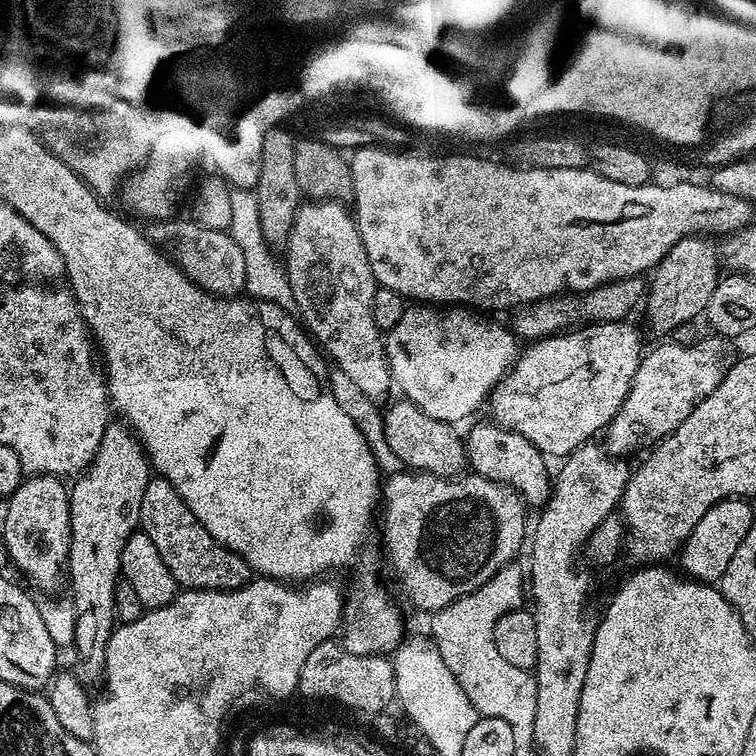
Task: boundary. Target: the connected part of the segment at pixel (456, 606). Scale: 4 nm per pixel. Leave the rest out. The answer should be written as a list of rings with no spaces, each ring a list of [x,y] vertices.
[[[519,563],[507,564],[504,568],[499,568],[490,579],[487,580],[478,590],[458,598],[450,606],[440,609],[431,617],[432,629],[430,635],[436,641],[438,650],[441,651],[442,658],[449,664],[453,674],[460,680],[460,684],[468,696],[472,699],[480,716],[490,718],[502,718],[502,722],[510,725],[510,730],[514,730],[514,746],[517,750],[533,747],[534,741],[534,714],[538,706],[538,690],[536,689],[535,675],[529,669],[510,666],[498,654],[498,646],[494,646],[494,626],[502,614],[512,612],[515,608],[521,607],[526,600],[526,572],[519,568]]]

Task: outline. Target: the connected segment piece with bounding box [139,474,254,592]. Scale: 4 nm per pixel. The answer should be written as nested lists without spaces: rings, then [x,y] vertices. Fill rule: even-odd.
[[[153,475],[146,486],[146,494],[142,494],[139,531],[145,532],[150,538],[150,542],[154,542],[154,546],[158,546],[158,554],[162,554],[162,562],[166,562],[166,566],[170,566],[170,574],[174,574],[177,585],[188,586],[195,582],[201,588],[229,592],[232,588],[240,588],[253,579],[252,567],[238,554],[222,547],[208,533],[206,526],[202,526],[202,522],[198,522],[198,518],[194,518],[190,506],[186,506],[186,502],[178,494],[178,490],[174,490],[174,486],[170,486],[170,482],[165,476]]]

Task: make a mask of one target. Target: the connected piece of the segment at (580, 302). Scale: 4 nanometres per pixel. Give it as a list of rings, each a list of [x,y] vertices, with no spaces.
[[[629,278],[627,280],[614,280],[611,284],[602,284],[598,288],[592,288],[583,294],[561,294],[553,296],[551,300],[539,300],[537,304],[527,305],[515,313],[516,316],[510,323],[510,328],[517,337],[523,338],[525,341],[535,342],[545,336],[554,336],[565,330],[571,329],[573,326],[583,325],[585,322],[603,322],[606,320],[624,320],[627,312],[636,304],[636,299],[641,299],[642,293],[645,291],[646,284],[643,279]]]

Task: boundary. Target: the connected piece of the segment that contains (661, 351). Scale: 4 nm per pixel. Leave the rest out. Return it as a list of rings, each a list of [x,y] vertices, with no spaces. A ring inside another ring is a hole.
[[[715,334],[709,337],[709,340],[701,338],[694,344],[660,344],[649,356],[647,353],[641,359],[622,406],[606,429],[606,448],[611,455],[624,458],[627,457],[627,452],[634,451],[640,440],[647,436],[669,436],[679,424],[690,418],[694,406],[698,406],[702,398],[709,396],[718,382],[722,382],[726,371],[725,341]]]

